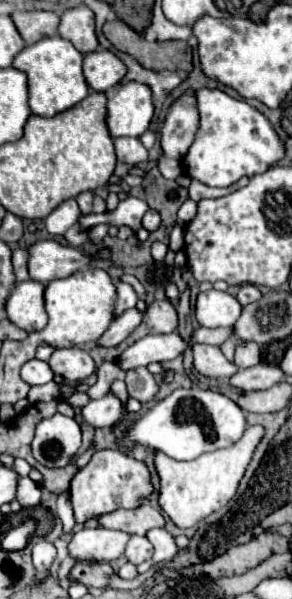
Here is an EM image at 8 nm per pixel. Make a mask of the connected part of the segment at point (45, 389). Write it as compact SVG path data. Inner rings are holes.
M51 381L47 385L39 385L39 387L31 387L27 401L29 403L37 403L37 401L51 401L51 399L59 399L59 383Z

